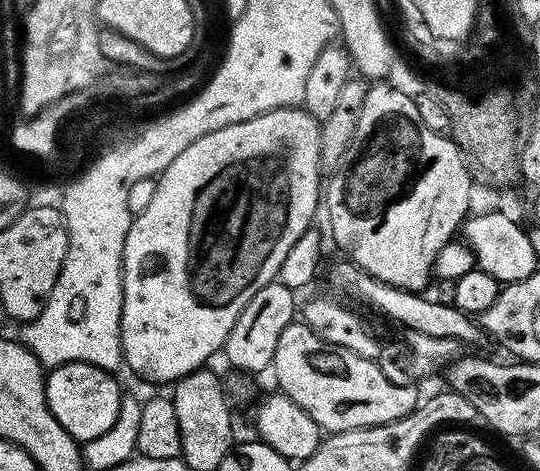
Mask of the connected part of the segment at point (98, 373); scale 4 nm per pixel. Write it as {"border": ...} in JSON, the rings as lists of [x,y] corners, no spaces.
{"border":[[[66,363],[50,368],[46,376],[47,404],[51,415],[57,417],[57,421],[61,421],[61,429],[80,444],[107,433],[118,419],[124,392],[119,391],[118,381],[107,371],[110,370],[93,363]]]}

